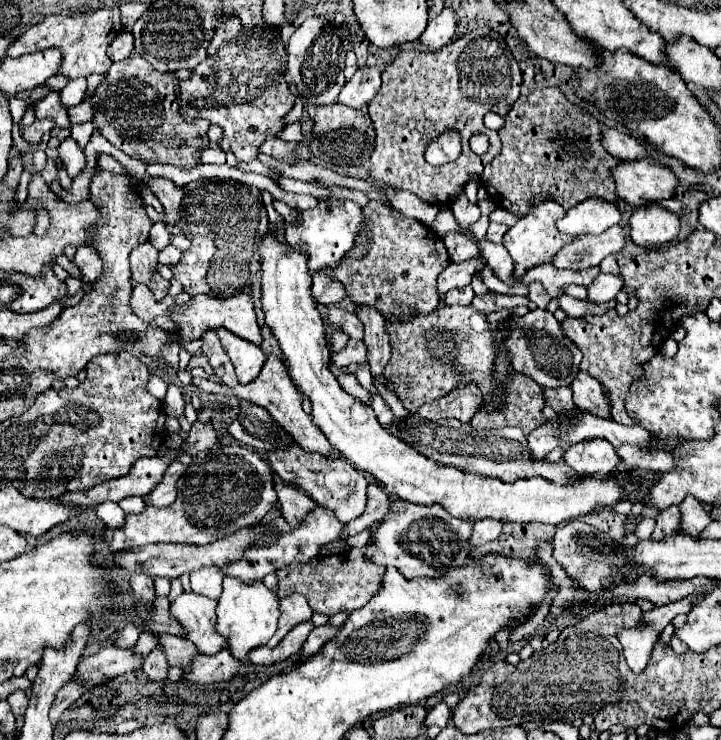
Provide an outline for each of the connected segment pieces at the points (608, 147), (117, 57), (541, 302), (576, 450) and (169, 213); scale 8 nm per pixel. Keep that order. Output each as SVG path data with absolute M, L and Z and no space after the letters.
M606 128L600 136L600 142L604 146L604 150L618 158L618 160L636 160L636 158L646 158L644 156L644 146L638 144L636 138L632 138L630 134L624 134L616 128Z
M120 32L108 46L108 58L112 62L126 60L132 54L132 32Z
M534 282L534 284L530 284L530 294L528 294L528 300L536 306L536 308L546 308L548 306L548 302L550 302L550 296L548 296L548 292L544 290L544 286L540 284L540 282Z
M584 440L580 444L572 444L564 452L564 462L578 474L606 476L616 464L620 464L620 458L606 440Z
M148 178L146 188L150 188L154 192L154 196L162 202L162 206L166 208L166 212L157 213L151 206L143 203L149 218L153 223L170 222L176 224L176 220L180 218L180 202L184 198L184 188L174 186L172 180L168 178Z

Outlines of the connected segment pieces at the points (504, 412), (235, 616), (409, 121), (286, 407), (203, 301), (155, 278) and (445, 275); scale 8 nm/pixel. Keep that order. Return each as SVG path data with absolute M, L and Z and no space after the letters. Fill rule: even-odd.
M510 372L506 386L508 392L504 394L502 408L492 416L488 416L486 412L474 416L470 422L474 428L492 430L504 426L518 426L522 428L524 434L530 434L532 430L546 422L546 418L542 416L544 408L542 388L532 378L520 376L518 372Z
M224 578L216 616L216 632L224 636L230 654L236 660L244 660L252 648L264 646L274 636L278 624L278 596L264 584L240 584L236 578Z
M478 28L436 52L400 52L396 62L382 72L382 88L368 104L368 114L376 128L376 148L372 152L370 172L368 172L370 178L382 188L388 186L394 190L408 190L416 194L420 200L430 204L450 204L454 196L458 196L464 190L466 182L472 176L480 176L486 162L490 162L501 152L502 144L498 132L484 126L482 118L488 112L508 114L510 106L520 96L520 84L522 84L522 74L514 56L510 54L504 38L490 28ZM446 130L460 132L460 156L444 166L432 166L424 160L426 138L440 136ZM474 134L488 136L489 148L486 157L478 156L470 150L470 136Z
M268 356L266 364L264 364L264 368L262 368L262 372L260 372L260 376L258 376L254 382L250 382L250 384L244 384L244 386L238 384L236 388L229 388L224 384L222 385L222 383L201 377L193 377L192 384L205 392L221 394L227 397L244 398L244 400L250 400L250 402L262 406L262 408L268 410L268 414L294 438L294 442L296 442L304 452L318 452L318 454L322 454L322 456L334 454L334 448L328 444L328 438L324 436L324 432L320 432L320 428L312 422L312 416L302 410L302 406L300 406L302 396L300 396L298 388L292 384L292 380L290 380L290 376L288 376L288 372L286 372L284 362L278 360L276 356Z
M198 294L194 296L188 304L184 306L176 306L172 312L172 322L176 326L176 336L180 340L180 344L186 344L190 340L200 338L206 330L216 330L216 328L226 328L232 334L260 346L262 344L262 334L260 334L260 326L256 322L254 316L254 304L252 304L252 296L250 294L238 294L238 296L230 296L230 298L212 298L212 296L204 296Z
M152 274L152 280L150 280L150 284L148 284L148 288L150 288L150 292L154 294L154 298L160 302L166 294L168 294L168 280L164 280L160 274Z
M472 258L472 260L464 260L464 262L458 262L458 264L450 264L440 276L438 276L438 290L440 294L444 296L448 290L454 290L454 288L464 288L470 284L472 280L472 274L482 270L482 266L486 264L484 258Z

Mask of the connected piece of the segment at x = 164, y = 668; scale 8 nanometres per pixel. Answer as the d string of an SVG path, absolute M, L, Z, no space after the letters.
M154 648L144 664L142 664L142 672L152 680L152 682L162 682L166 678L168 672L168 662L164 662L164 652L160 652L160 648Z

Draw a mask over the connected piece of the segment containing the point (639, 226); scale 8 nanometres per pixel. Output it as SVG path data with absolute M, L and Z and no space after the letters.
M654 204L638 206L630 216L630 238L634 244L650 248L674 240L680 230L678 214Z

